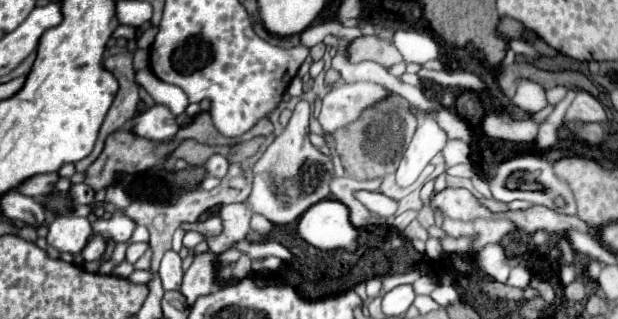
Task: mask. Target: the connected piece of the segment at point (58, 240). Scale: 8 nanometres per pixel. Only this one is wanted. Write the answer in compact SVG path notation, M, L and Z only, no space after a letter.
M58 216L48 226L48 244L58 252L78 254L92 236L92 224L88 218L80 216Z

